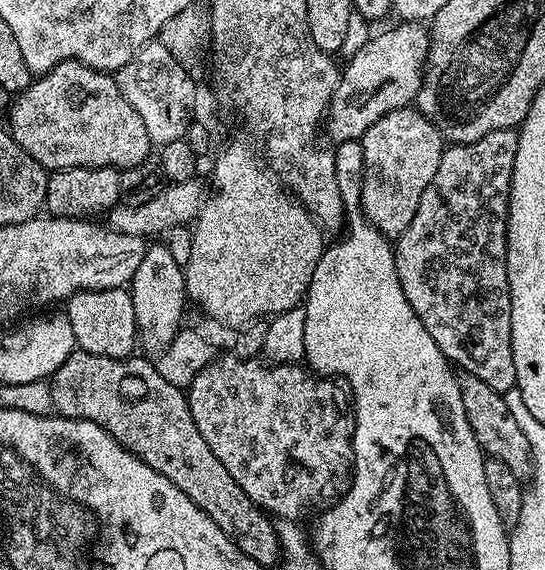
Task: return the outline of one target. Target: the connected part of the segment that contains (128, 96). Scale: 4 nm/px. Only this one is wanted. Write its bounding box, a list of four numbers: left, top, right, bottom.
[116,41,198,144]

